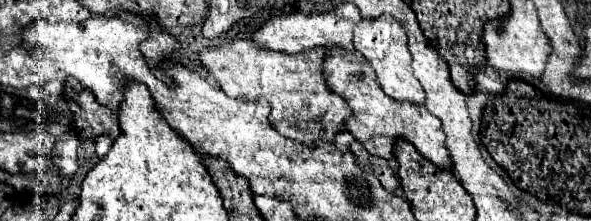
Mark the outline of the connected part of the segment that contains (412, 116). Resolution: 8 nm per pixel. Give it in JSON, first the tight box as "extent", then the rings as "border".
{"extent":[324,48,454,168],"border":[[[330,48],[328,58],[324,60],[324,74],[328,76],[328,86],[346,98],[348,106],[352,108],[352,118],[348,120],[346,128],[348,132],[364,144],[364,148],[380,158],[392,160],[394,156],[394,146],[402,138],[414,148],[428,158],[434,166],[438,168],[454,168],[452,160],[448,158],[448,148],[444,144],[444,132],[440,126],[440,120],[430,114],[426,108],[418,108],[414,104],[406,102],[396,102],[384,90],[380,88],[374,70],[366,64],[364,56],[360,52],[344,52],[340,48]]]}

